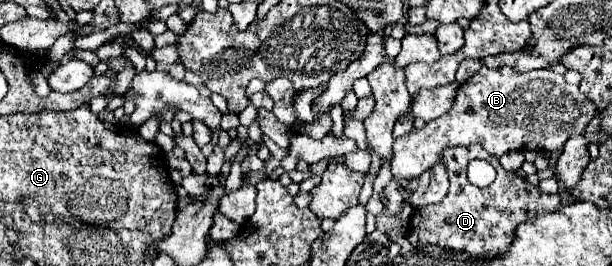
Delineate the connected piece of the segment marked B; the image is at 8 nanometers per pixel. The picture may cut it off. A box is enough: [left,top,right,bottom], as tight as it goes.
[392,67,596,179]

